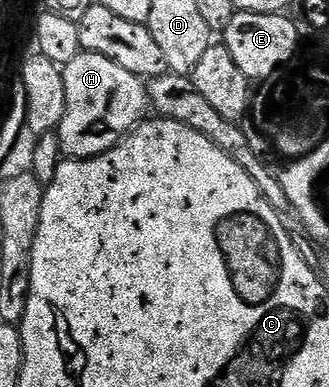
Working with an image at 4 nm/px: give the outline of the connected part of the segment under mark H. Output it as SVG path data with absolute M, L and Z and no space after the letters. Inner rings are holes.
M81 51L62 70L66 85L66 113L62 113L58 134L60 150L67 158L89 159L106 153L149 114L145 80L130 73L130 69L122 69L122 65L114 65L110 57Z

